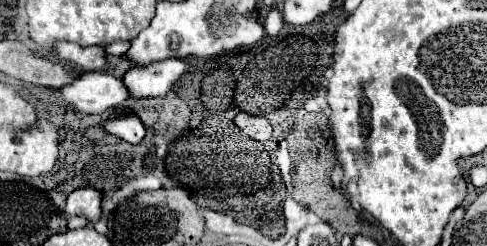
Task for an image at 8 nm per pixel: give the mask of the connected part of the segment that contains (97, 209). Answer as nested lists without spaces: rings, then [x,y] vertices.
[[[81,187],[69,193],[67,205],[65,205],[67,217],[83,215],[91,223],[95,223],[101,217],[101,193],[93,187]]]

